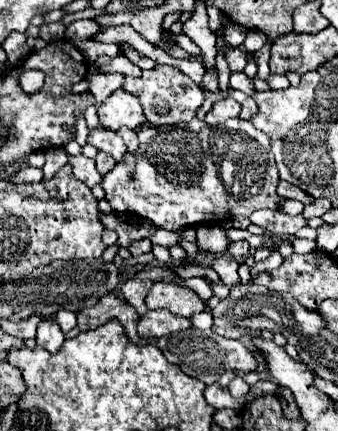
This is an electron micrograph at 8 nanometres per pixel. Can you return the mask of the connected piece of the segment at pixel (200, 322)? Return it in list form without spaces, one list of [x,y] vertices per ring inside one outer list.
[[[202,311],[199,314],[193,315],[190,321],[194,324],[195,328],[201,330],[209,329],[213,325],[212,315],[208,311]]]

